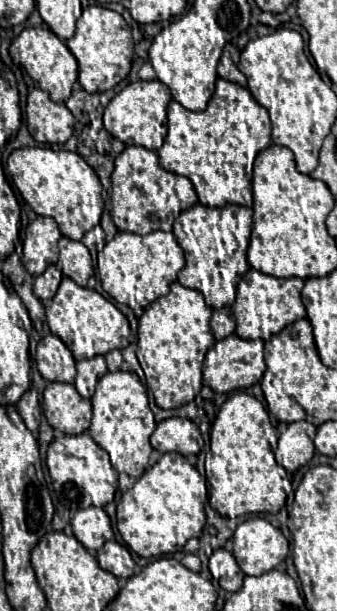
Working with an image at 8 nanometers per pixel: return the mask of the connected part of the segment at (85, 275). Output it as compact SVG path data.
M61 237L59 241L59 267L61 271L73 279L77 285L85 287L89 277L93 275L93 263L89 249L81 241L73 241L69 237Z

